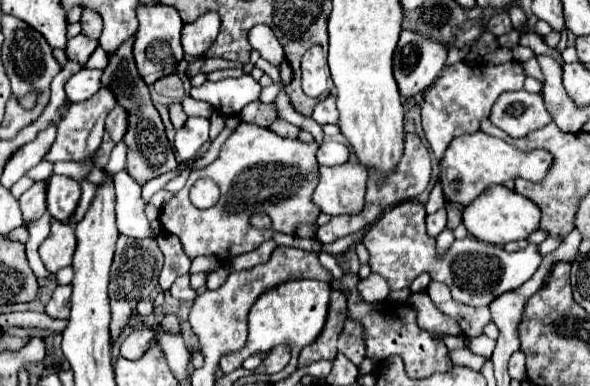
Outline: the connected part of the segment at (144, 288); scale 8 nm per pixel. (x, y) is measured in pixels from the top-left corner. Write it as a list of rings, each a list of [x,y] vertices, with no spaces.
[[[120,236],[114,252],[114,262],[110,268],[110,308],[112,308],[112,320],[110,320],[110,335],[112,345],[117,341],[122,328],[128,324],[128,318],[136,304],[140,300],[152,300],[154,290],[158,286],[158,276],[164,264],[164,256],[156,244],[156,238],[136,240]]]

